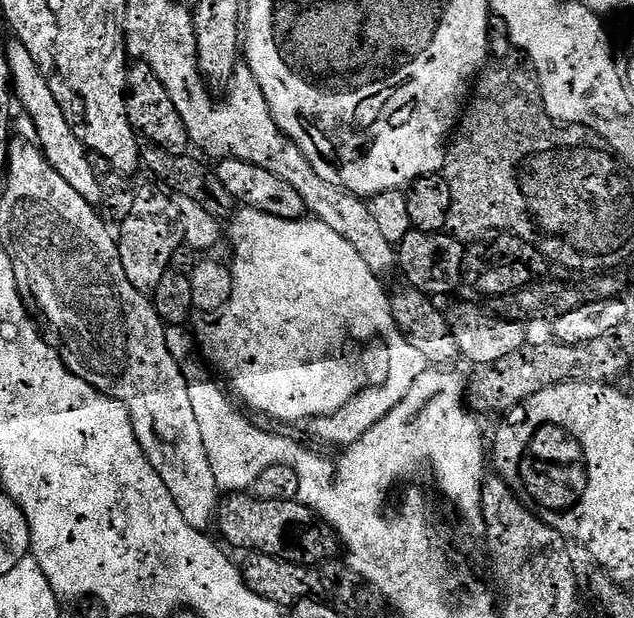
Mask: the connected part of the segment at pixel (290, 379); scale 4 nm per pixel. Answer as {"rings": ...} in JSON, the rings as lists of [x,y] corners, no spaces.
{"rings":[[[244,206],[231,217],[230,223],[232,223],[233,260],[230,261],[230,269],[233,278],[233,294],[223,311],[215,317],[216,325],[206,329],[202,334],[199,333],[198,348],[203,359],[212,364],[214,362],[218,367],[228,371],[233,386],[244,395],[244,400],[250,407],[257,408],[260,412],[269,412],[270,415],[277,416],[280,420],[293,422],[298,419],[306,420],[336,412],[368,386],[364,383],[364,372],[360,372],[360,368],[356,368],[356,352],[348,352],[348,340],[352,340],[352,328],[348,328],[348,324],[356,324],[356,320],[360,320],[360,316],[372,316],[372,320],[384,320],[384,324],[396,323],[392,316],[390,296],[384,293],[384,288],[380,285],[381,277],[371,272],[370,267],[362,262],[361,255],[342,238],[342,234],[336,234],[330,226],[326,226],[317,218],[283,220]]]}

